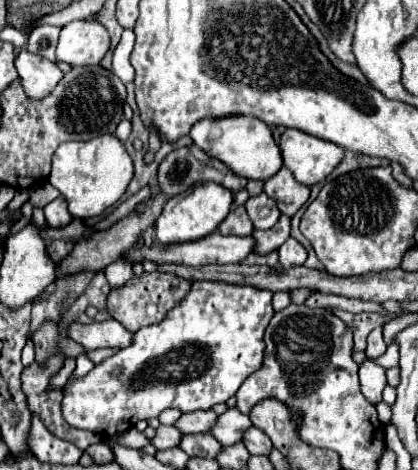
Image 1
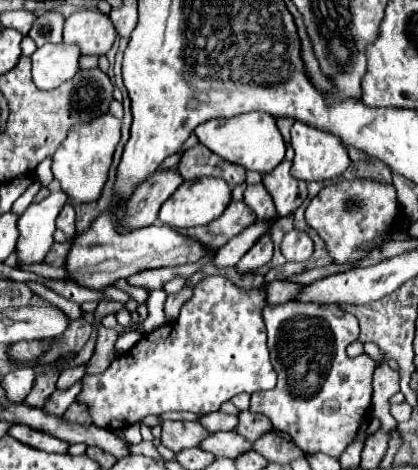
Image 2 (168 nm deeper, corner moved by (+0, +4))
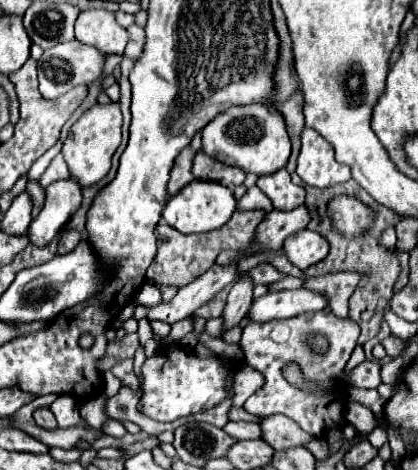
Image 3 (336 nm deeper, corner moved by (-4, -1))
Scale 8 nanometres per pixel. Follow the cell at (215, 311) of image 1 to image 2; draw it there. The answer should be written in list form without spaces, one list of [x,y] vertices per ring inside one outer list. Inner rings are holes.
[[[205,277],[193,289],[193,297],[175,321],[143,335],[137,345],[125,355],[113,359],[109,369],[99,375],[83,377],[83,391],[77,401],[89,407],[93,423],[103,429],[123,429],[147,415],[161,415],[165,411],[193,411],[193,413],[213,413],[221,403],[229,401],[239,393],[255,393],[271,389],[275,385],[277,373],[269,361],[267,333],[261,319],[265,307],[265,293],[259,289],[241,291],[225,277]]]

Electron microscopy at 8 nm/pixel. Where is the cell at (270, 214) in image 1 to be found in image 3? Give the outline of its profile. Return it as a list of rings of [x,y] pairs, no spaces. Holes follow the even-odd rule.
[[[253,186],[253,188],[249,188],[247,194],[237,202],[237,208],[239,208],[239,210],[255,210],[255,208],[259,208],[259,210],[271,212],[271,210],[273,210],[273,204],[271,204],[271,200],[269,200],[257,186]]]

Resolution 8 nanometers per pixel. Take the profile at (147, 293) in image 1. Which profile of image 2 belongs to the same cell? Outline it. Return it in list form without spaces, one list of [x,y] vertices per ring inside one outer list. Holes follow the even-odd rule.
[[[183,287],[183,291],[181,291],[179,295],[169,295],[169,297],[167,297],[167,303],[165,303],[165,315],[167,315],[167,321],[177,319],[181,305],[191,297],[191,293],[193,293],[193,291],[191,291],[189,287]]]

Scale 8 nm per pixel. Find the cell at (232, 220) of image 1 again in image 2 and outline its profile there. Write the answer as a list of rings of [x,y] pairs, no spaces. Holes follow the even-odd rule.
[[[231,201],[229,207],[225,209],[225,215],[221,215],[213,223],[193,227],[193,231],[181,231],[181,229],[175,231],[181,235],[195,237],[197,241],[205,243],[205,247],[209,249],[219,249],[229,239],[239,235],[245,227],[249,227],[253,221],[255,221],[255,213],[243,201]]]

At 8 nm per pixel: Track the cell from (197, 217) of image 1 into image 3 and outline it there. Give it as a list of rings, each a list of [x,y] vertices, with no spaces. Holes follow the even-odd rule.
[[[193,180],[189,182],[175,198],[171,198],[163,208],[163,220],[173,226],[175,230],[183,234],[199,234],[199,232],[211,232],[221,228],[229,222],[231,214],[235,212],[237,200],[229,188],[217,182],[205,182],[205,180]]]

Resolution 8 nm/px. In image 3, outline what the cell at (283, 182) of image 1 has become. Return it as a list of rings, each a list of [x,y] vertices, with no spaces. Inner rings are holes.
[[[281,168],[275,174],[261,176],[257,180],[257,186],[271,198],[273,206],[277,210],[295,210],[305,202],[305,188],[291,182],[291,176],[285,168]]]

